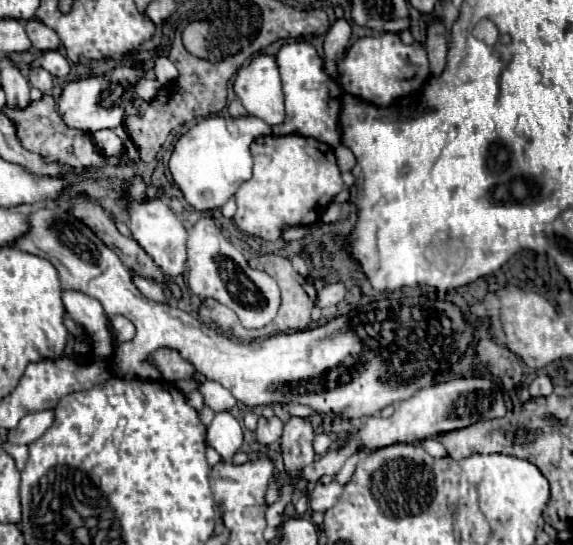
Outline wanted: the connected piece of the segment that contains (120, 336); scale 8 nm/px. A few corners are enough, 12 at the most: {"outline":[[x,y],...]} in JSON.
{"outline":[[113,316],[111,330],[117,342],[135,336],[135,326],[125,316]]}

